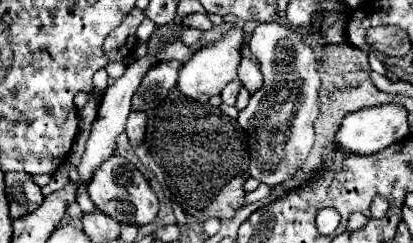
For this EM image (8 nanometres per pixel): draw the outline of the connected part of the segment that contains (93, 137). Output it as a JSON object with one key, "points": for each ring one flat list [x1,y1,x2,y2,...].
{"points":[[153,32,149,42,147,42,147,54,143,58,137,58,135,62,131,62,125,70,125,74,121,78,117,78,107,90,105,90,105,96,101,100,101,106,99,106,99,112,97,112,97,118,93,122,93,128,91,128,91,134,89,134,89,140,87,140,87,150,83,154,83,160,79,164,79,176,81,176,81,182,87,184,91,180,91,174,93,170,103,162,107,160,113,150,115,150,115,138,125,130,125,122,127,122,127,116,131,112,131,98,133,98,133,92,137,92,145,72,149,72,149,68,153,68,157,62,159,62,159,54,161,54,161,48,165,44,173,44,179,40,179,34,177,32,169,32,169,36,163,40,163,42,157,42,159,40,159,34]]}

